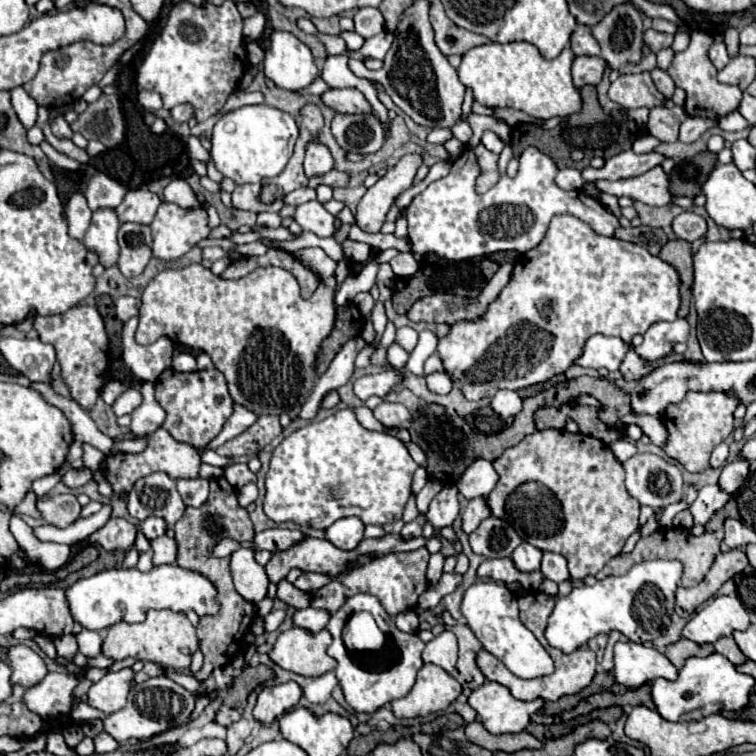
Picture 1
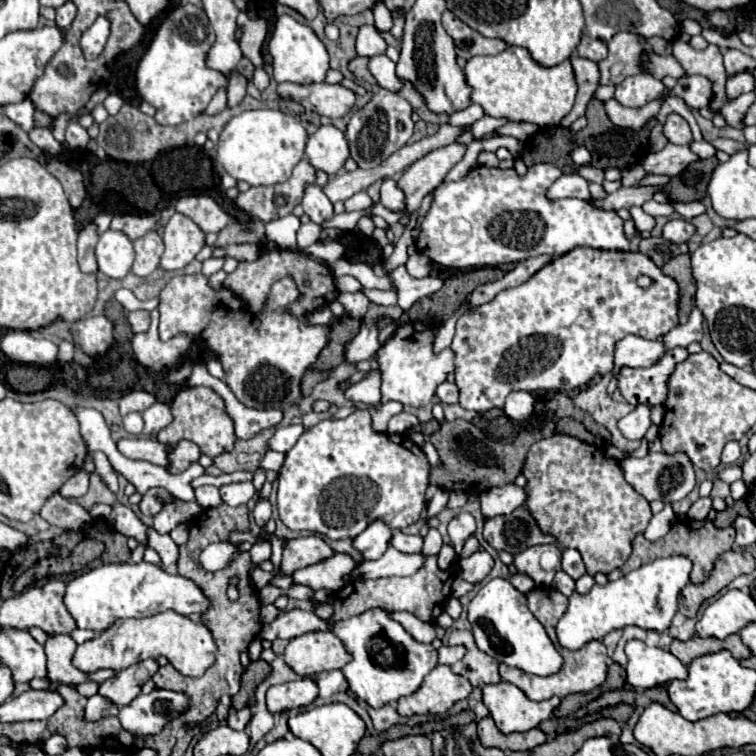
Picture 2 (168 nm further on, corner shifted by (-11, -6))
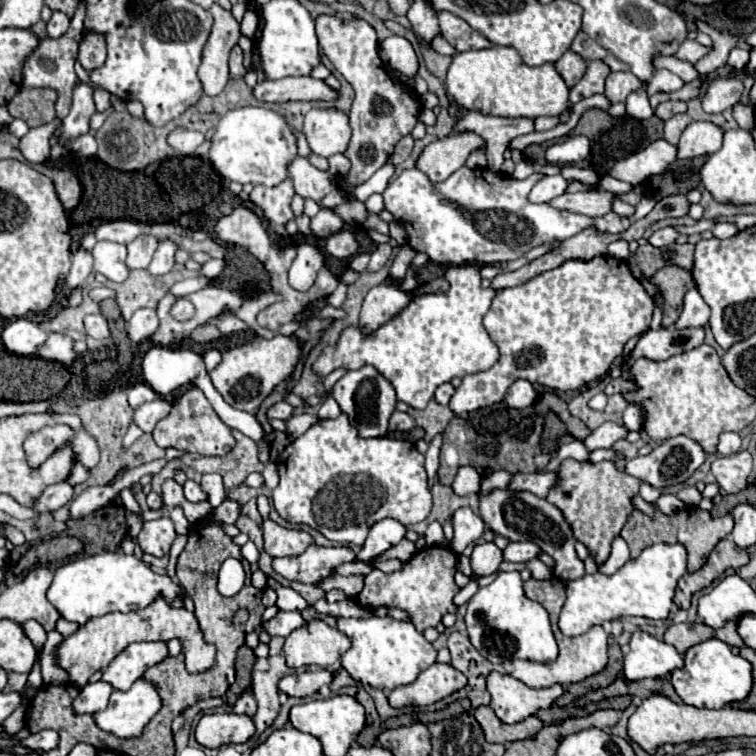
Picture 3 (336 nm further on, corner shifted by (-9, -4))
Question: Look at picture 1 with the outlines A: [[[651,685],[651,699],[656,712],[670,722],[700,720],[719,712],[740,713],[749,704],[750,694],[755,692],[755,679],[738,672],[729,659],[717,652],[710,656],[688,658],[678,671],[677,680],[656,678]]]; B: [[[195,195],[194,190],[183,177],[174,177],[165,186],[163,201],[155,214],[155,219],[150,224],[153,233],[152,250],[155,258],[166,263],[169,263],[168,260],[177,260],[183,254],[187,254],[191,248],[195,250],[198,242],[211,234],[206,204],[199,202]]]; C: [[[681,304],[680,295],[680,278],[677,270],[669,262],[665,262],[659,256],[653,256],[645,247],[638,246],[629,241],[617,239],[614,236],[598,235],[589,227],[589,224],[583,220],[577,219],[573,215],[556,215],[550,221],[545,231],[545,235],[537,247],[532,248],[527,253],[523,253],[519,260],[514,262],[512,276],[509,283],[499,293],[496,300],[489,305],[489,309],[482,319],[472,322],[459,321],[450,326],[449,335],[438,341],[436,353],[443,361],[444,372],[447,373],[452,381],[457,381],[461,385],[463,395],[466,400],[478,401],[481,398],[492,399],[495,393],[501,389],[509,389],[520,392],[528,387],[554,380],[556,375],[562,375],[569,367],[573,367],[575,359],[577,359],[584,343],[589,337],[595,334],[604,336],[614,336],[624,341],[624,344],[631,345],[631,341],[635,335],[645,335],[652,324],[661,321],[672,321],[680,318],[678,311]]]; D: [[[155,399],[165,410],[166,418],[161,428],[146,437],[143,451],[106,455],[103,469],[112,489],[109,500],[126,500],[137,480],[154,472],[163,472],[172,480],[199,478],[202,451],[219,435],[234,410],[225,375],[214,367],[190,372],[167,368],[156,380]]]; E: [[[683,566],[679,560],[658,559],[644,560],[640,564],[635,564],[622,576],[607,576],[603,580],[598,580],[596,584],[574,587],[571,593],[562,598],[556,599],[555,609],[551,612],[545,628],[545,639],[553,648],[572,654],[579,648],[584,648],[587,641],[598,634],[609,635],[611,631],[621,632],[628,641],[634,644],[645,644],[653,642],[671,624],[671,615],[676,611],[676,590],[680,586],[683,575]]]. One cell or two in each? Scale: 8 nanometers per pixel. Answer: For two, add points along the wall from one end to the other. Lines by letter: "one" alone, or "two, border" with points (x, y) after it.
A: one
B: two, border (163, 201), (177, 203), (182, 207), (202, 205)
C: one
D: two, border (162, 428), (177, 441), (190, 443), (202, 450)
E: one

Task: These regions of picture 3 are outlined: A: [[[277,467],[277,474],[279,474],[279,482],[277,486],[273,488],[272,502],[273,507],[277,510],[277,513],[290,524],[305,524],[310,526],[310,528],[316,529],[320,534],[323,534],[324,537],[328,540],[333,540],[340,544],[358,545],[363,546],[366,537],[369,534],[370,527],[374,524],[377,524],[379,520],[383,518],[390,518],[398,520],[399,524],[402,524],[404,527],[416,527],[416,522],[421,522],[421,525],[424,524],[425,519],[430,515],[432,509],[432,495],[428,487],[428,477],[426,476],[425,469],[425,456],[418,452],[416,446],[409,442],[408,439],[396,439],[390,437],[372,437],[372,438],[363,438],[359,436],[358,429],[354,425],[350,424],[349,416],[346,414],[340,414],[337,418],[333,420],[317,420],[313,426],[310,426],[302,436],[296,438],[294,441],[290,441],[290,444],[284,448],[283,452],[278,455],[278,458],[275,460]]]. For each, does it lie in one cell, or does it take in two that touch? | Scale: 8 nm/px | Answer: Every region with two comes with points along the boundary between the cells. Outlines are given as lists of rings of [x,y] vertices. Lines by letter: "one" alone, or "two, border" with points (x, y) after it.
A: one

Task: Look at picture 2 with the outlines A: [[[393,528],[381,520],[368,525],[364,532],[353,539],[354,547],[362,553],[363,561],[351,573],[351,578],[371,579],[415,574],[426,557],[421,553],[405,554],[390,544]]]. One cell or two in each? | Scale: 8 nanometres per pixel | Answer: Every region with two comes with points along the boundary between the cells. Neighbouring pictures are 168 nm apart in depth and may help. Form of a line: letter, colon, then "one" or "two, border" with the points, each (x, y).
A: two, border (390, 544), (382, 555), (376, 559), (363, 560)

